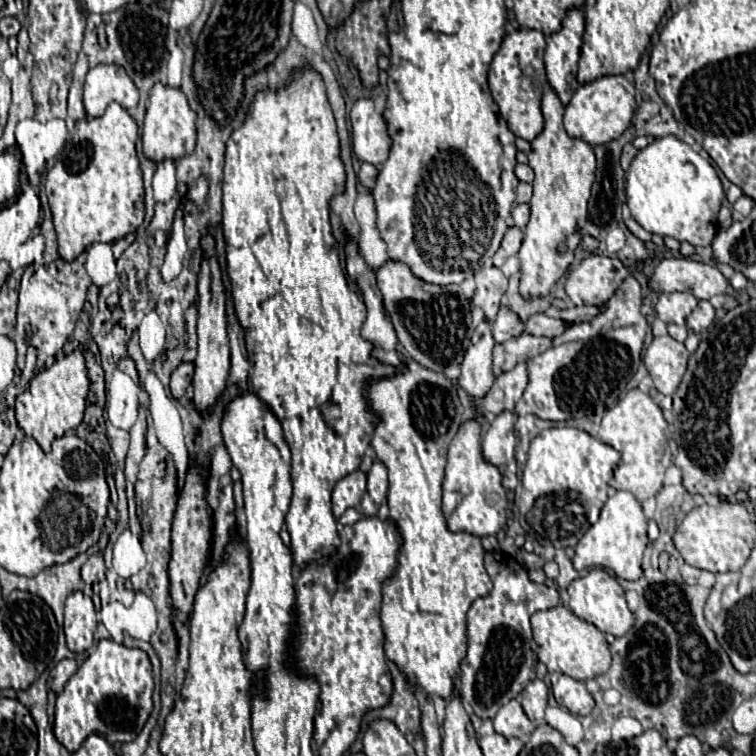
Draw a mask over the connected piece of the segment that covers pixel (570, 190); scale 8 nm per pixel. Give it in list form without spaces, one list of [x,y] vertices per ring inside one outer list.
[[[548,88],[542,96],[542,114],[544,130],[536,136],[528,154],[536,178],[534,194],[530,200],[530,222],[526,226],[522,248],[518,252],[522,264],[522,296],[546,296],[568,270],[574,258],[574,250],[580,242],[580,228],[584,226],[588,216],[586,204],[596,172],[596,156],[592,146],[584,140],[568,136],[568,132],[564,130],[564,106],[552,88]]]

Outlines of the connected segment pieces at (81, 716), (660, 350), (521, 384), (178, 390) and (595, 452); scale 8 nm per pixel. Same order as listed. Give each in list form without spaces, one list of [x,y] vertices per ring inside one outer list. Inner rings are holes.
[[[100,640],[56,698],[54,736],[68,752],[78,750],[92,732],[110,744],[132,742],[152,712],[152,690],[152,664],[146,652],[116,644],[114,640]]]
[[[658,336],[652,340],[644,354],[644,364],[654,380],[658,392],[670,396],[676,392],[682,374],[686,372],[688,350],[682,342],[670,336]]]
[[[520,362],[512,370],[500,374],[494,380],[494,386],[486,394],[486,398],[482,398],[482,402],[478,402],[476,406],[482,406],[482,412],[490,412],[494,416],[500,412],[512,412],[526,388],[526,382],[526,362]]]
[[[180,364],[174,372],[172,372],[172,380],[170,380],[170,390],[172,390],[172,396],[178,400],[182,398],[184,390],[190,386],[192,382],[192,376],[194,376],[194,364]]]
[[[548,428],[542,430],[532,442],[528,450],[528,462],[524,466],[522,484],[524,484],[524,498],[526,508],[534,506],[530,500],[536,500],[544,494],[554,492],[576,492],[580,504],[586,510],[586,518],[590,524],[598,521],[600,510],[608,498],[606,488],[608,480],[614,474],[616,464],[620,462],[620,454],[606,446],[604,442],[592,438],[588,432],[578,428]]]

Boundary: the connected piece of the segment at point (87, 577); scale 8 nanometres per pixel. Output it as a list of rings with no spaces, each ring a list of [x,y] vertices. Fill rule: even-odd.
[[[101,552],[92,554],[86,564],[82,566],[82,580],[85,583],[93,585],[98,581],[105,579],[106,566]]]

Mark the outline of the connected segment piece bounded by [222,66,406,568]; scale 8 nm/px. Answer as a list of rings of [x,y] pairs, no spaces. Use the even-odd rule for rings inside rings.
[[[306,66],[302,70],[294,70],[290,80],[284,86],[266,90],[266,92],[256,92],[254,100],[250,104],[250,110],[246,114],[246,120],[242,122],[240,128],[236,128],[230,134],[230,138],[226,142],[226,164],[224,164],[224,180],[222,180],[222,188],[224,188],[222,230],[224,230],[224,240],[226,240],[226,260],[228,260],[228,276],[230,276],[230,284],[232,284],[234,310],[236,310],[238,320],[242,320],[240,324],[246,332],[248,360],[252,364],[250,384],[252,384],[254,392],[258,394],[258,398],[274,412],[274,416],[282,424],[284,440],[292,452],[290,476],[292,476],[294,492],[292,492],[292,502],[290,502],[290,508],[286,514],[286,528],[292,538],[294,562],[300,568],[304,568],[306,562],[312,562],[312,560],[326,562],[326,554],[330,554],[330,550],[334,550],[334,546],[338,546],[336,518],[332,514],[332,504],[330,504],[332,490],[336,486],[336,480],[358,470],[362,456],[364,456],[368,444],[372,442],[374,428],[380,422],[380,418],[368,410],[368,400],[366,400],[368,384],[374,380],[396,376],[406,370],[404,364],[390,366],[390,364],[376,360],[372,356],[374,344],[360,336],[362,320],[366,320],[366,304],[346,282],[346,276],[340,266],[340,254],[336,248],[338,242],[336,242],[336,238],[332,234],[332,226],[330,226],[330,198],[336,194],[342,194],[344,186],[346,186],[346,170],[344,170],[344,162],[340,158],[340,140],[338,140],[338,132],[336,132],[336,120],[332,116],[332,108],[326,98],[326,88],[324,88],[322,76],[312,66]]]

